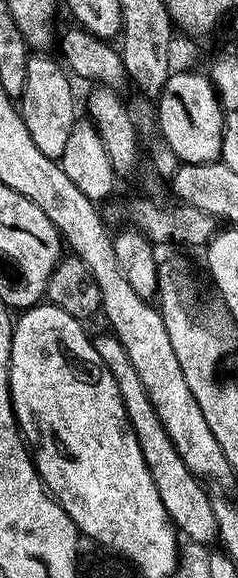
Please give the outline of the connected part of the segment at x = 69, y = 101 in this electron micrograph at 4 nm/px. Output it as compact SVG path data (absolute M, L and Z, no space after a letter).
M45 52L30 53L27 60L27 84L19 99L19 109L23 124L27 124L27 132L31 132L31 140L35 140L39 152L43 152L43 156L48 158L60 160L67 144L67 136L77 123L79 111L73 103L74 83L66 67L56 57L53 59L49 56Z

